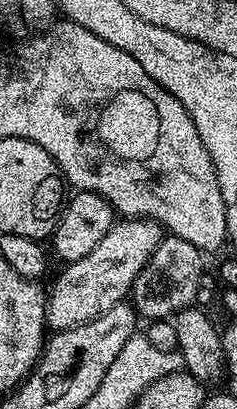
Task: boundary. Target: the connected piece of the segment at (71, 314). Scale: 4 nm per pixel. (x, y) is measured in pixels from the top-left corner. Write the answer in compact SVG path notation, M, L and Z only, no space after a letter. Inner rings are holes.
M151 219L117 220L90 255L65 264L52 289L50 285L47 328L52 331L76 328L121 304L131 294L134 279L146 267L161 236L161 226Z

